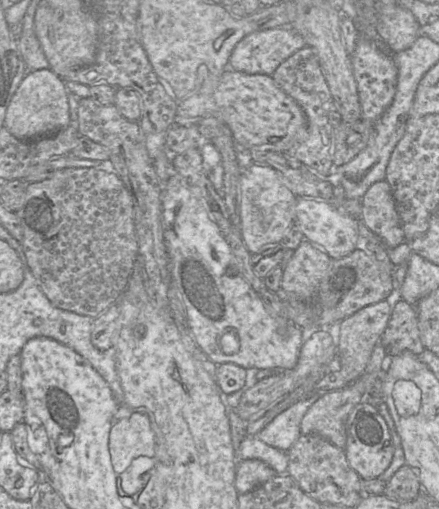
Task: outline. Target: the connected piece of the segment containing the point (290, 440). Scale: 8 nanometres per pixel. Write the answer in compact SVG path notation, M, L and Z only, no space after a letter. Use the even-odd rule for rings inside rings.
M317 390L288 409L277 415L268 425L259 431L255 437L268 445L284 452L289 451L296 440L301 436L301 421L309 407L321 396L314 396Z

